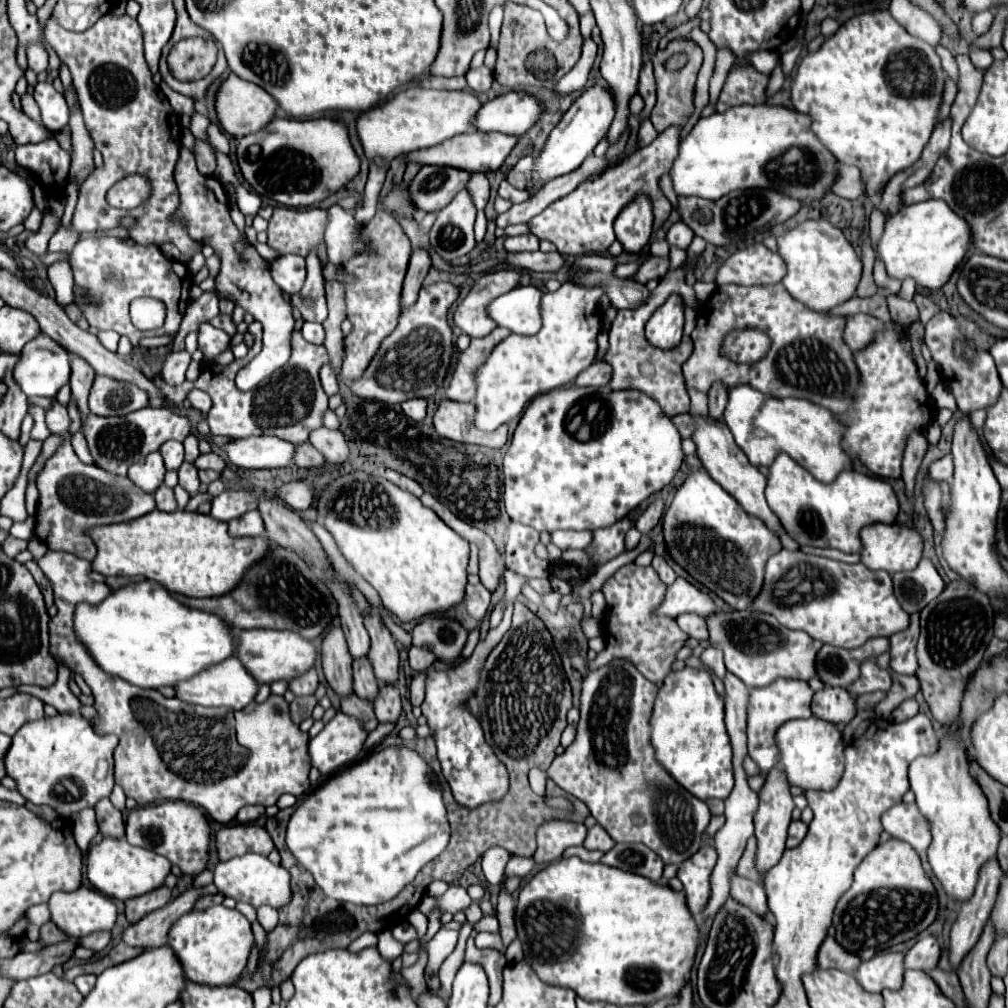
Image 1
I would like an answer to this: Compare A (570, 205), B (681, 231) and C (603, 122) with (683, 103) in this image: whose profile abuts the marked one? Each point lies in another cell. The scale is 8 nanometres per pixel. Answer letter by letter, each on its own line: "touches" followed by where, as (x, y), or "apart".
A: touches (669, 126)
B: apart
C: apart

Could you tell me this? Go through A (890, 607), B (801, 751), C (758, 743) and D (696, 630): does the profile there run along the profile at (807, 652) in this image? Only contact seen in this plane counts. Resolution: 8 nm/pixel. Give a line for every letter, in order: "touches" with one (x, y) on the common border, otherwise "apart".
A: touches (785, 626)
B: apart
C: touches (776, 679)
D: touches (706, 628)

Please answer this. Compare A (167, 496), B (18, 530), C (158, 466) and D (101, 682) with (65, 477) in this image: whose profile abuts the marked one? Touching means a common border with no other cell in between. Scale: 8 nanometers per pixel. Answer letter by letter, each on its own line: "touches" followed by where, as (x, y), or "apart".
A: touches (154, 500)
B: touches (34, 526)
C: touches (137, 486)
D: touches (70, 553)

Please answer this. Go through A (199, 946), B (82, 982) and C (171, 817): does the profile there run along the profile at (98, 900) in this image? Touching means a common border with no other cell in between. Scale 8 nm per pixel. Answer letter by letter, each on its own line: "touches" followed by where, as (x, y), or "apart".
A: apart
B: apart
C: apart

